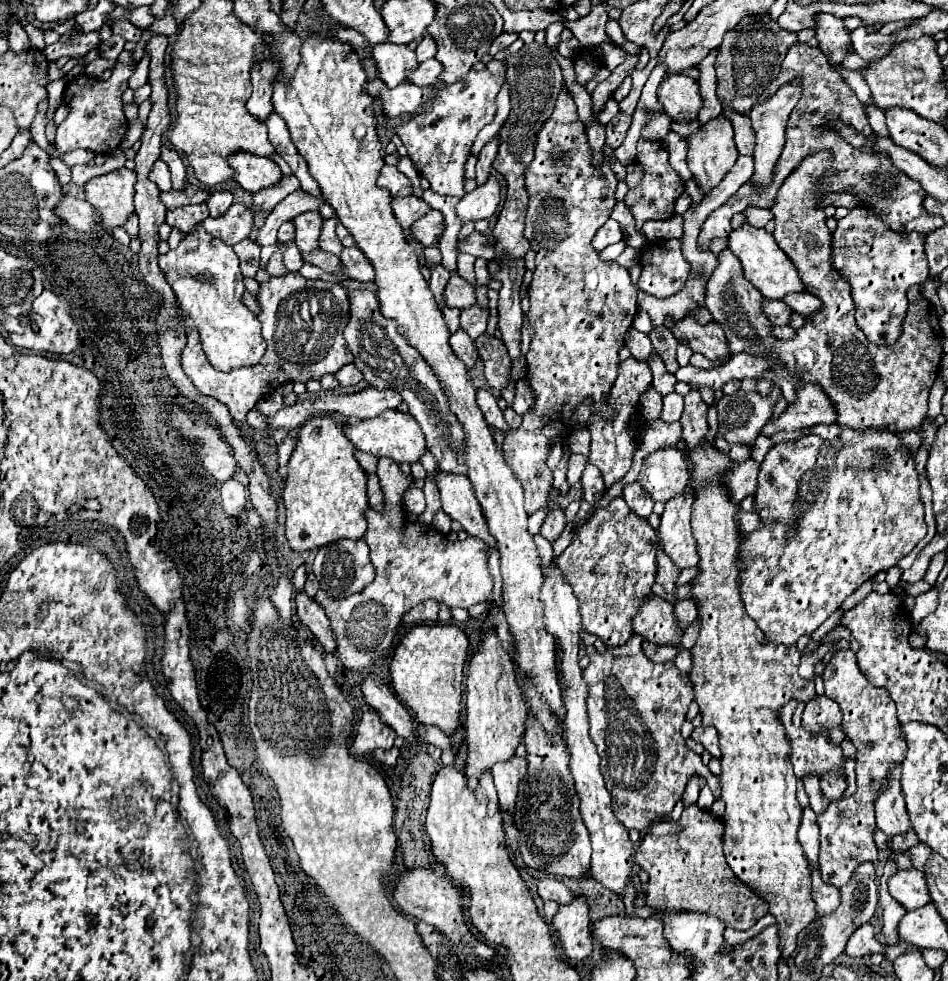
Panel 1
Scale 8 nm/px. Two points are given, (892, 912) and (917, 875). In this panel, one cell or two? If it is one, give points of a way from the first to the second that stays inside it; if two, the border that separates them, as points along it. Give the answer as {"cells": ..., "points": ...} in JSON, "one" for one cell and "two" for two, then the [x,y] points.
{"cells":"two","points":[[898,870],[891,877],[888,877],[888,891],[906,911]]}

